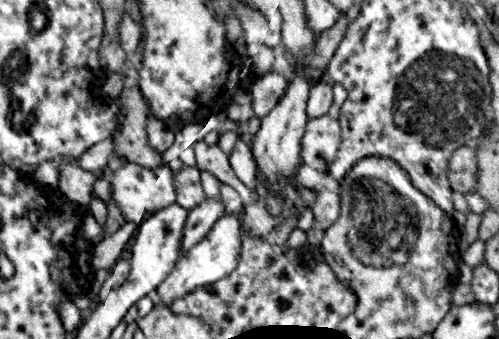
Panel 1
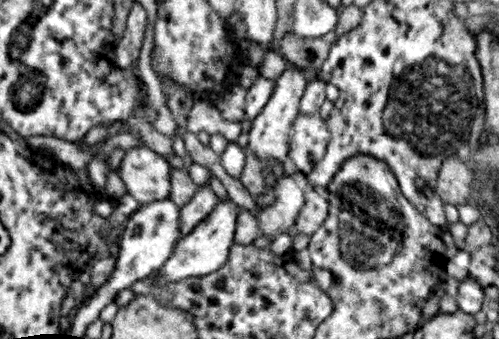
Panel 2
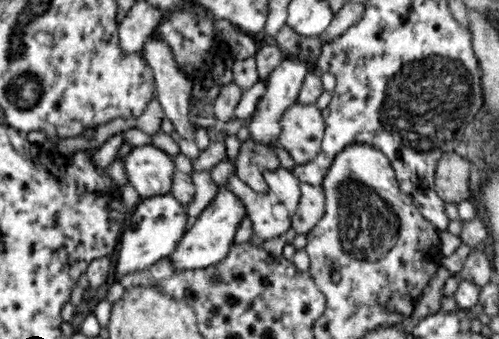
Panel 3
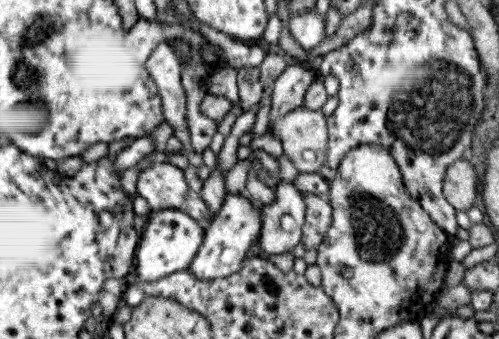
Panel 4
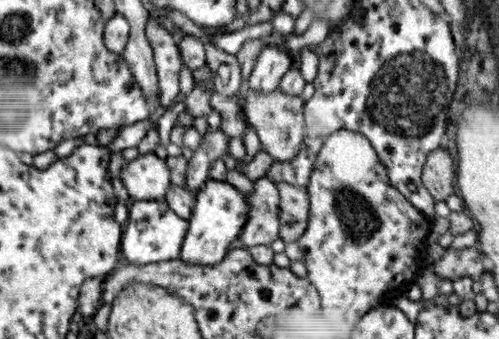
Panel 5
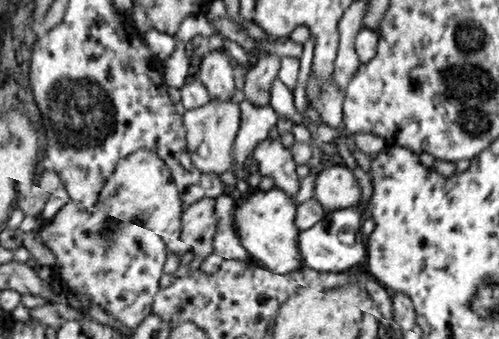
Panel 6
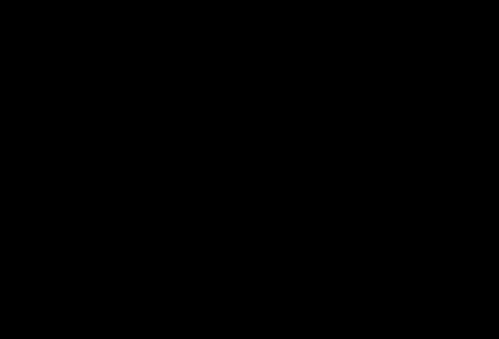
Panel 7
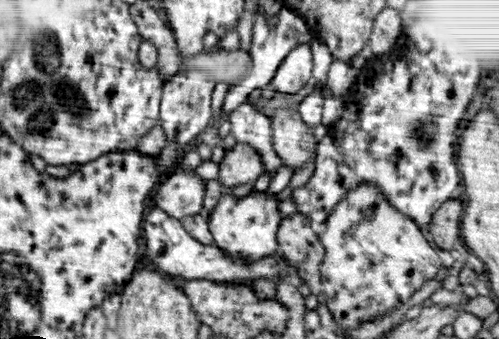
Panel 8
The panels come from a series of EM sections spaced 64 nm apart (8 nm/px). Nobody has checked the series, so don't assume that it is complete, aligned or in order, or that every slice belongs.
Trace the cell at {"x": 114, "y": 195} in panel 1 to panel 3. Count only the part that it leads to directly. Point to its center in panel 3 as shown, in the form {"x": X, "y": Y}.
{"x": 148, "y": 169}

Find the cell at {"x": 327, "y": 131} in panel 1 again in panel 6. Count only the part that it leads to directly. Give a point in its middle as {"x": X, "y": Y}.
{"x": 211, "y": 131}

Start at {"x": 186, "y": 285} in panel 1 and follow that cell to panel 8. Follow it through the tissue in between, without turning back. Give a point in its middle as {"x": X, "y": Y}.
{"x": 246, "y": 228}

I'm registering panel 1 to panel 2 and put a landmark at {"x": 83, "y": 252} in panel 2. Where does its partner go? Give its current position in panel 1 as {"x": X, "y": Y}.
{"x": 88, "y": 274}

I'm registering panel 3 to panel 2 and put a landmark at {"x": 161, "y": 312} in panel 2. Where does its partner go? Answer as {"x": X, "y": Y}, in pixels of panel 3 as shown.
{"x": 159, "y": 308}

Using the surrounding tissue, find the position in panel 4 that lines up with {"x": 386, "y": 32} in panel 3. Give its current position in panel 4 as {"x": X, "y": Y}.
{"x": 388, "y": 38}

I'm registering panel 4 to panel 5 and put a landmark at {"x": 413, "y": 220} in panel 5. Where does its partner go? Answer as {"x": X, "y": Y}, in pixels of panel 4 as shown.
{"x": 433, "y": 234}

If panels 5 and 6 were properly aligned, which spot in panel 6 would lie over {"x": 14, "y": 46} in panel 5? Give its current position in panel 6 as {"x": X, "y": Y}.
{"x": 470, "y": 54}

